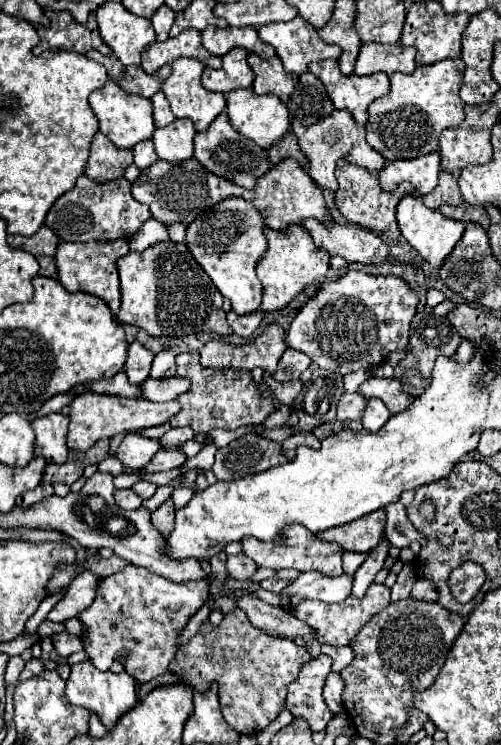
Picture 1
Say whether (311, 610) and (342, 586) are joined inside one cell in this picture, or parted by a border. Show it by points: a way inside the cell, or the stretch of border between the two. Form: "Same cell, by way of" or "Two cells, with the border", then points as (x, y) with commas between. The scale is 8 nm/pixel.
Two cells, with the border (292, 613), (293, 608), (304, 599), (336, 604), (344, 601), (351, 594)

